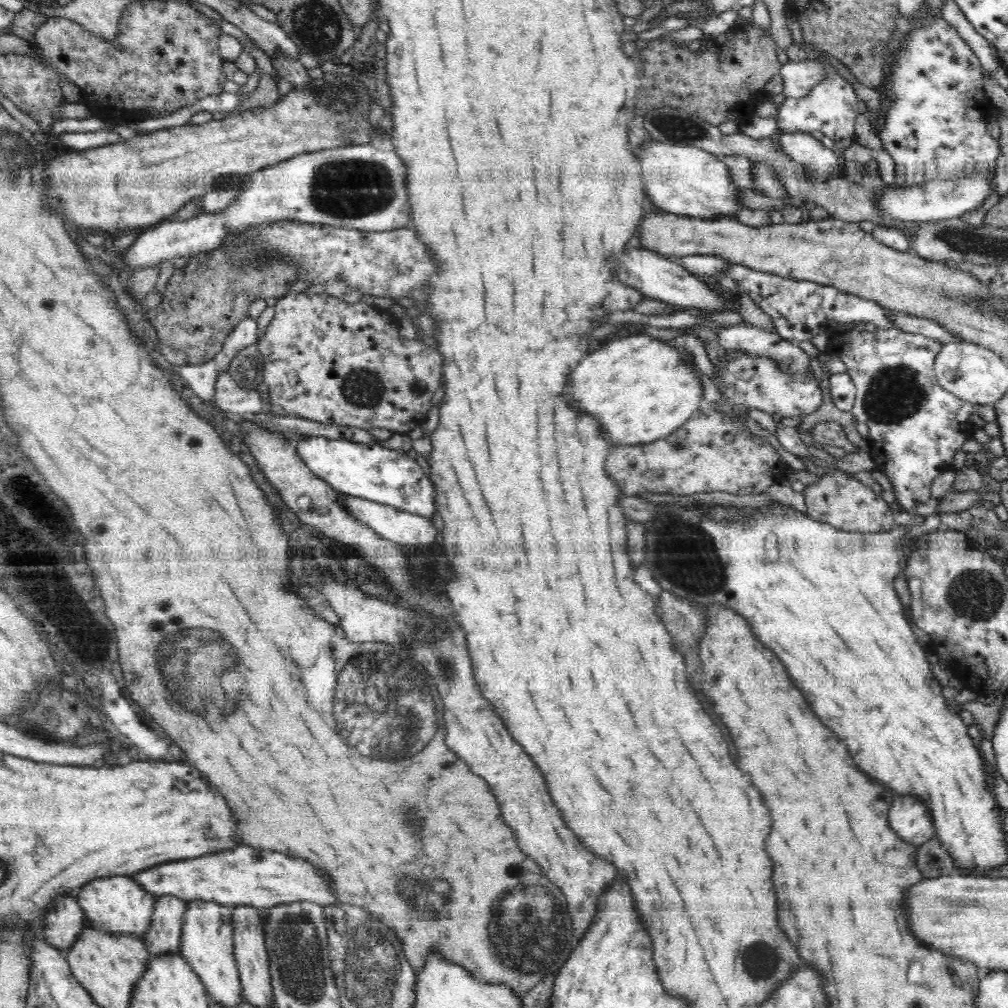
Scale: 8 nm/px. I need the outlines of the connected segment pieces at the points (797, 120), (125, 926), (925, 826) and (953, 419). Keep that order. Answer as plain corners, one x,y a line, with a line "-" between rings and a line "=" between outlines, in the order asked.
829,71
827,76
811,88
810,94
802,98
786,97
779,105
777,128
782,132
812,133
820,130
833,141
855,136
856,118
858,118
859,98
850,82
836,72
=
130,875
96,877
87,881
76,897
92,927
107,930
112,934
131,934
138,939
143,939
144,933
147,932
155,897
146,892
=
894,800
892,808
890,808
890,828
900,834
904,840
908,840
910,844
922,844
930,838
934,838
934,828
930,824
930,818
926,816
926,808
922,808
922,804
914,804
914,800
=
877,328
875,332
848,332
836,348
838,358
846,365
855,385
855,403
850,412
856,421
868,425
869,442
883,451
885,472
892,482
895,500
908,513
930,500
932,481
945,470
954,468
954,456
961,450
962,444
973,436
971,425
965,427
964,424
977,421
972,403
957,398
937,382
933,368
942,346
936,338
920,333

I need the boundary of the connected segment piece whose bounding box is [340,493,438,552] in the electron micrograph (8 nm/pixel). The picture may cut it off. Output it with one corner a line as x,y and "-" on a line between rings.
340,493
340,499
356,515
357,520
369,525
372,530
390,542
402,544
404,552
408,546
428,548
430,544
436,542
438,525
434,518
399,511
394,507
353,498
343,493

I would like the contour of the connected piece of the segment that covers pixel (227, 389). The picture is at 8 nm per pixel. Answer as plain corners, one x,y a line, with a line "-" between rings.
222,371
218,373
218,380
216,380
216,399
219,401
220,411
236,412
244,415
245,412
270,412
272,405
271,400
267,403
262,401
262,397
256,391
248,391
240,389
229,374
229,371

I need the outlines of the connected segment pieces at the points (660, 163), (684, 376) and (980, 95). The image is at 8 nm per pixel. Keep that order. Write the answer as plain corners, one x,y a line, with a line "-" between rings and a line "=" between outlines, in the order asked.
656,140
634,148
637,160
640,160
645,196
656,208
703,221
735,218
744,210
740,187
732,184
728,166
715,154
688,144
=
646,334
620,338
582,360
574,372
574,396
606,420
606,432
618,447
648,444
668,436
699,410
702,386
682,362
680,352
662,340
=
943,17
924,20
922,26
908,36
888,82
894,91
894,102
881,132
882,146
896,165
892,181
895,188
906,190
932,181
975,175
994,176
1000,145
998,139
990,135
988,121
993,118
996,106
986,96
982,70
976,53

